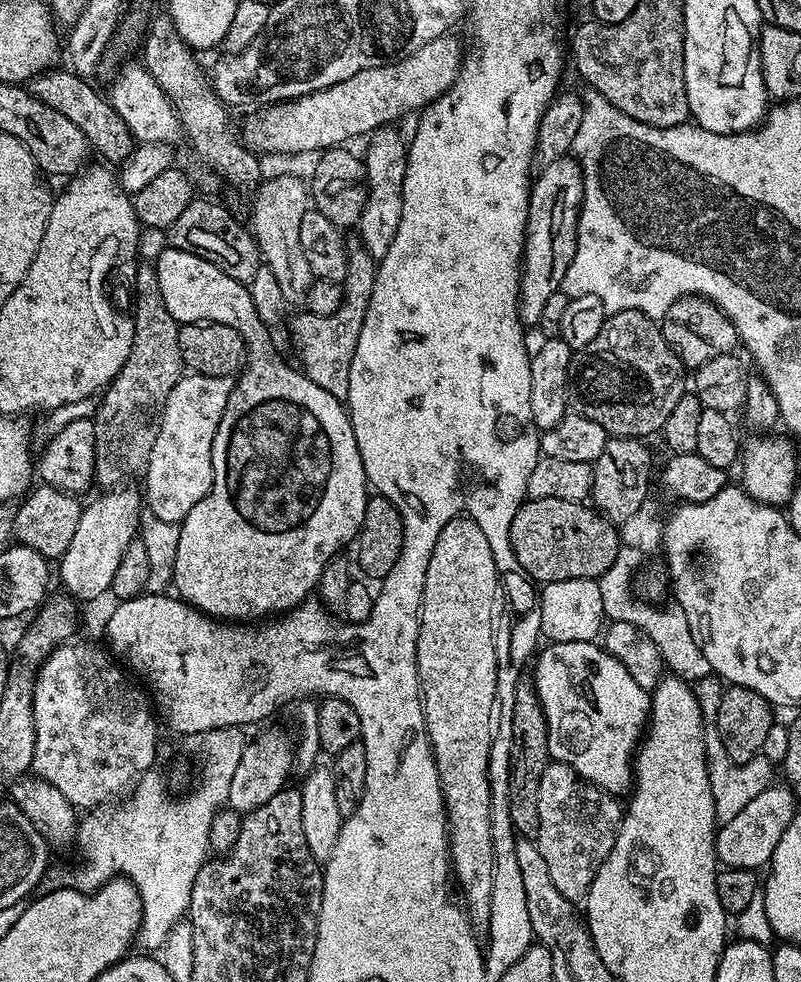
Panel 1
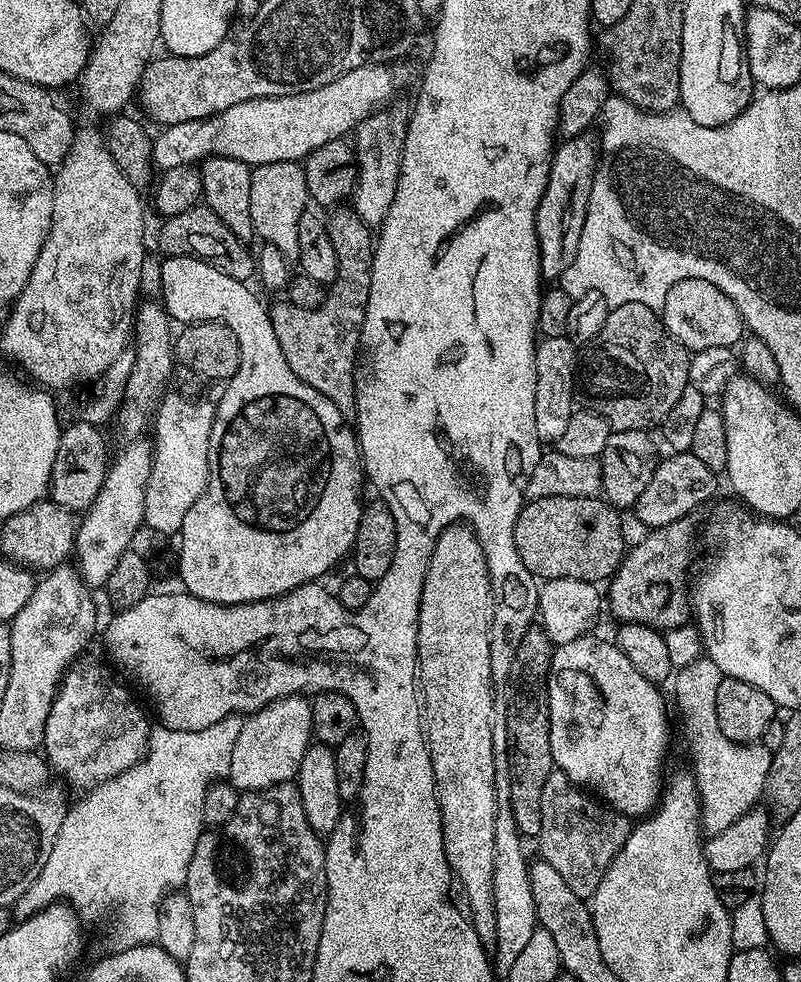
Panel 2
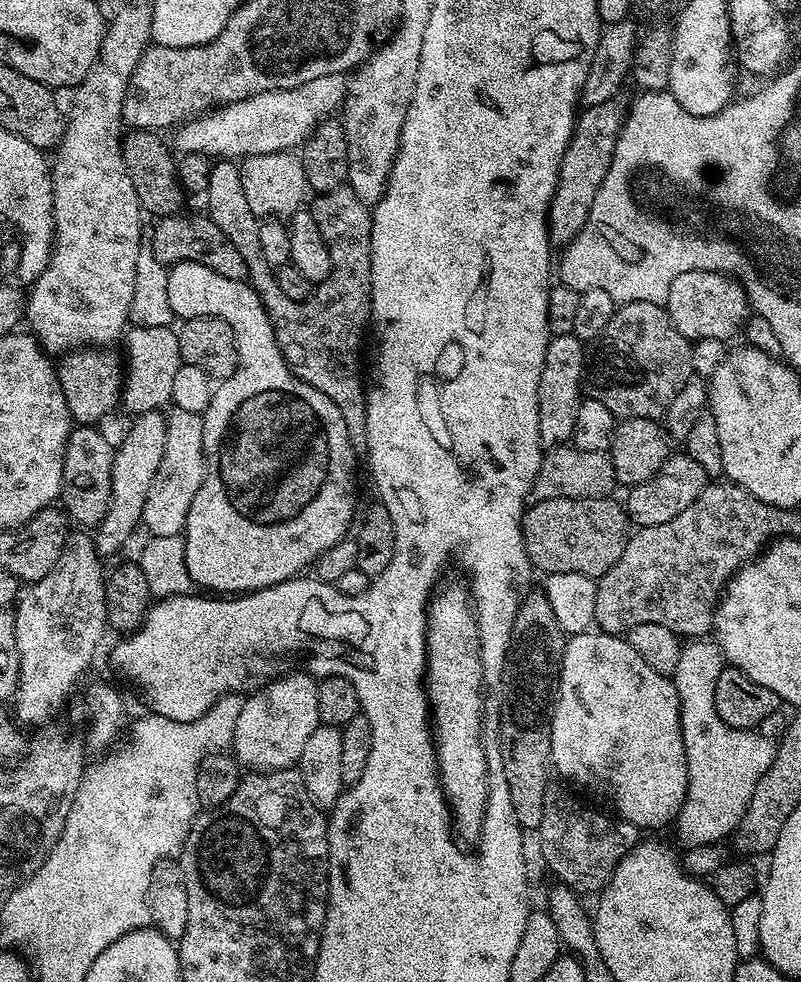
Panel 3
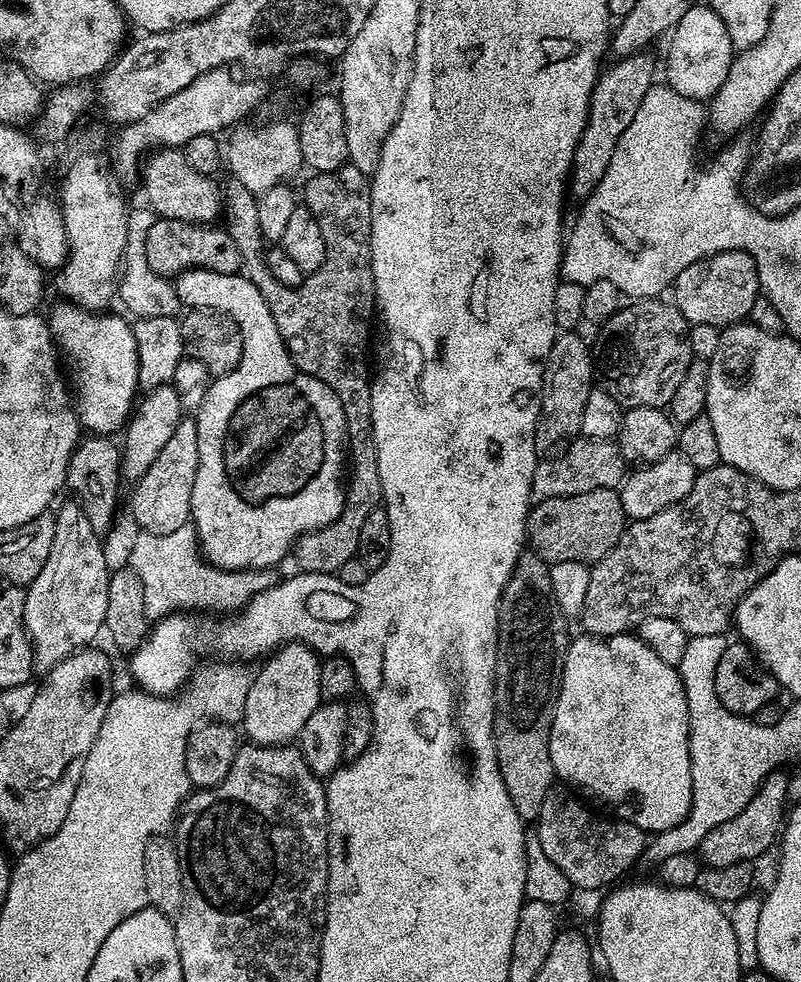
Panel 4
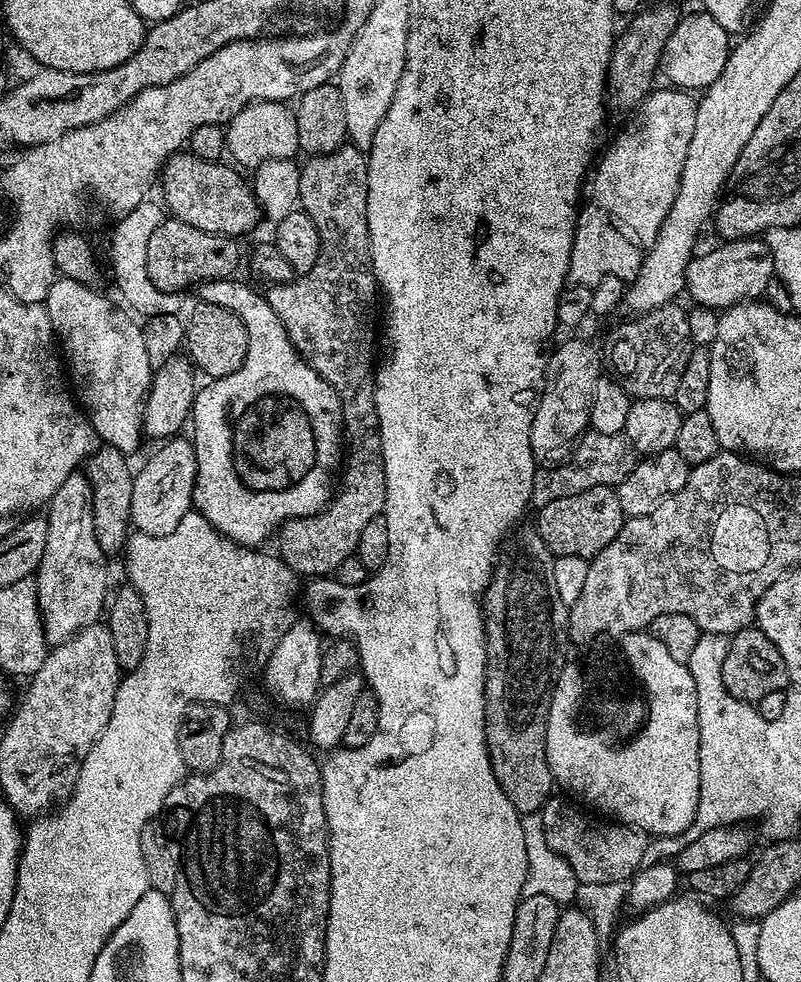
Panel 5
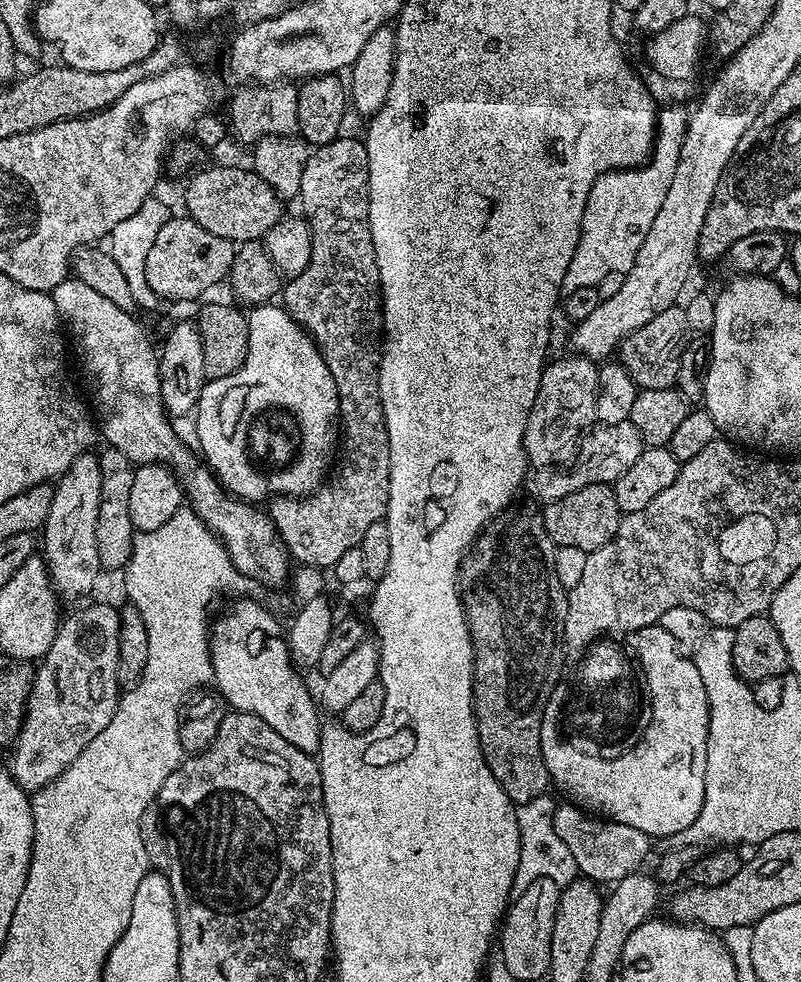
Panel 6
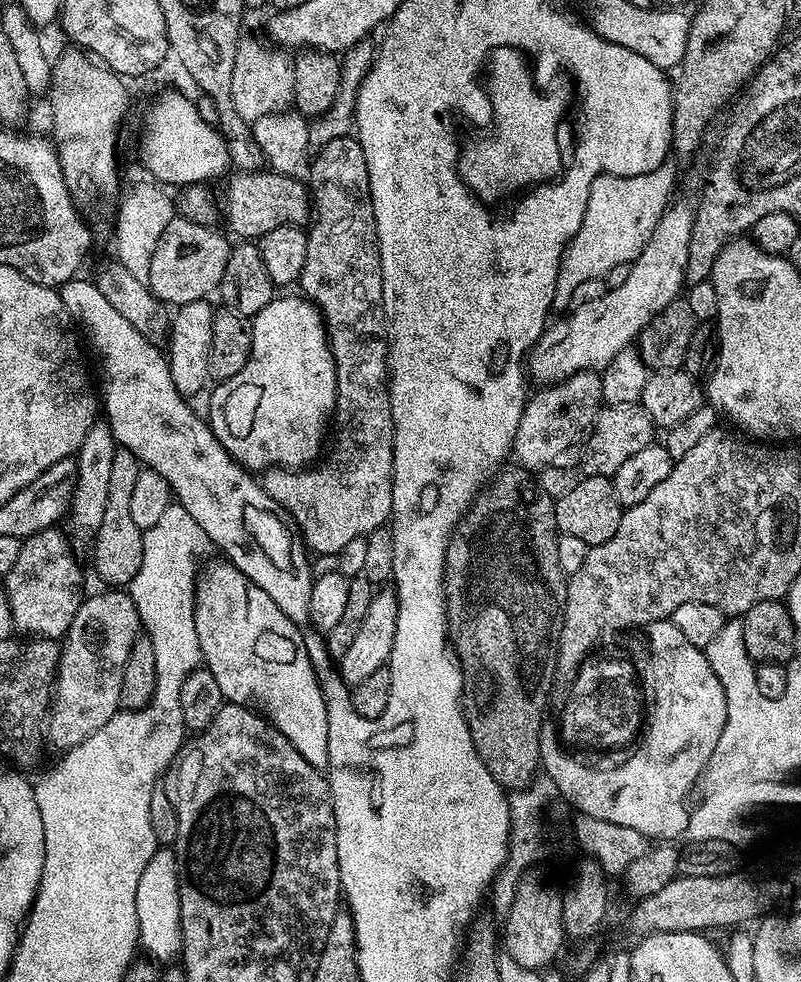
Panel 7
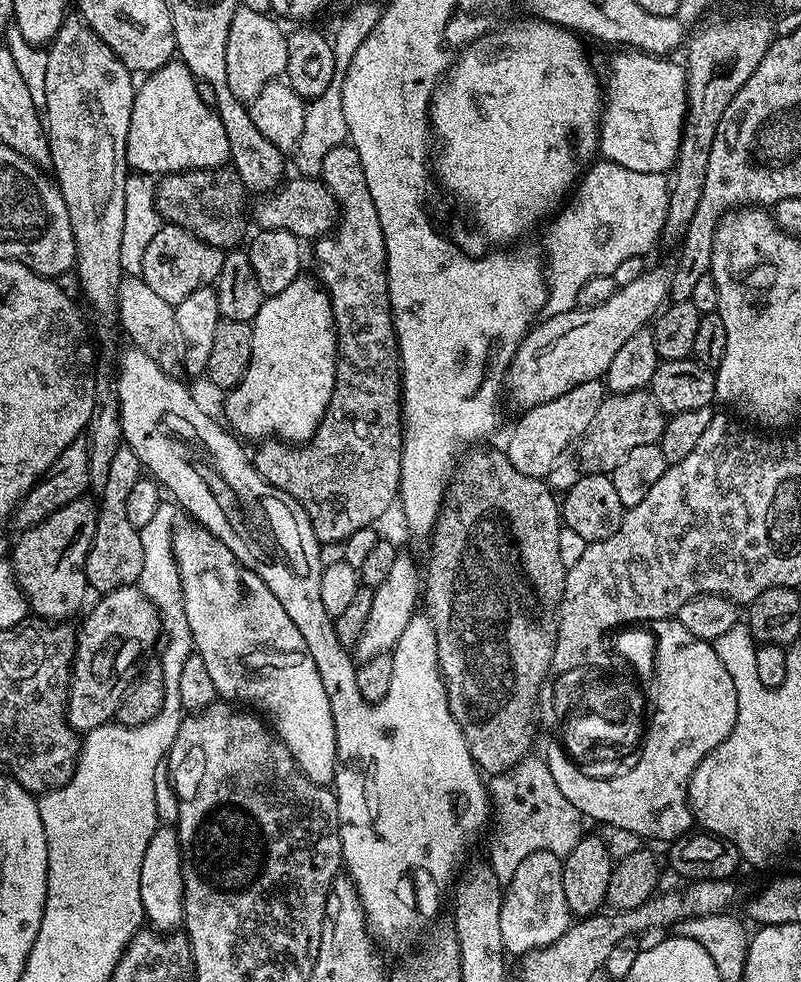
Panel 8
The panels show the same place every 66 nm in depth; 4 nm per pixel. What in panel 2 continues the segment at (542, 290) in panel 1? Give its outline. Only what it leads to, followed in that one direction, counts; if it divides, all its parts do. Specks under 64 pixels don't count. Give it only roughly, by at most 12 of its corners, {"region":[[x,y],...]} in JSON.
{"region":[[588,134],[553,151],[536,211],[540,275],[574,262],[601,153]]}

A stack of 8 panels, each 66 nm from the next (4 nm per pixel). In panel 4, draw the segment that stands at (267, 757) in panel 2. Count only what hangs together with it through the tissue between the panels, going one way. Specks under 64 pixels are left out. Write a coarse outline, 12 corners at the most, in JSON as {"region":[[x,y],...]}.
{"region":[[284,645],[246,696],[251,743],[295,741],[321,704],[321,659]]}

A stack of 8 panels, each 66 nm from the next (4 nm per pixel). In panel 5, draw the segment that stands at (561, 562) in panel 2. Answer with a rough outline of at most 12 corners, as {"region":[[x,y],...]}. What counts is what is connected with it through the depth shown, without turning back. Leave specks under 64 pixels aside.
{"region":[[615,487],[554,498],[534,527],[555,557],[597,556],[626,519]]}

